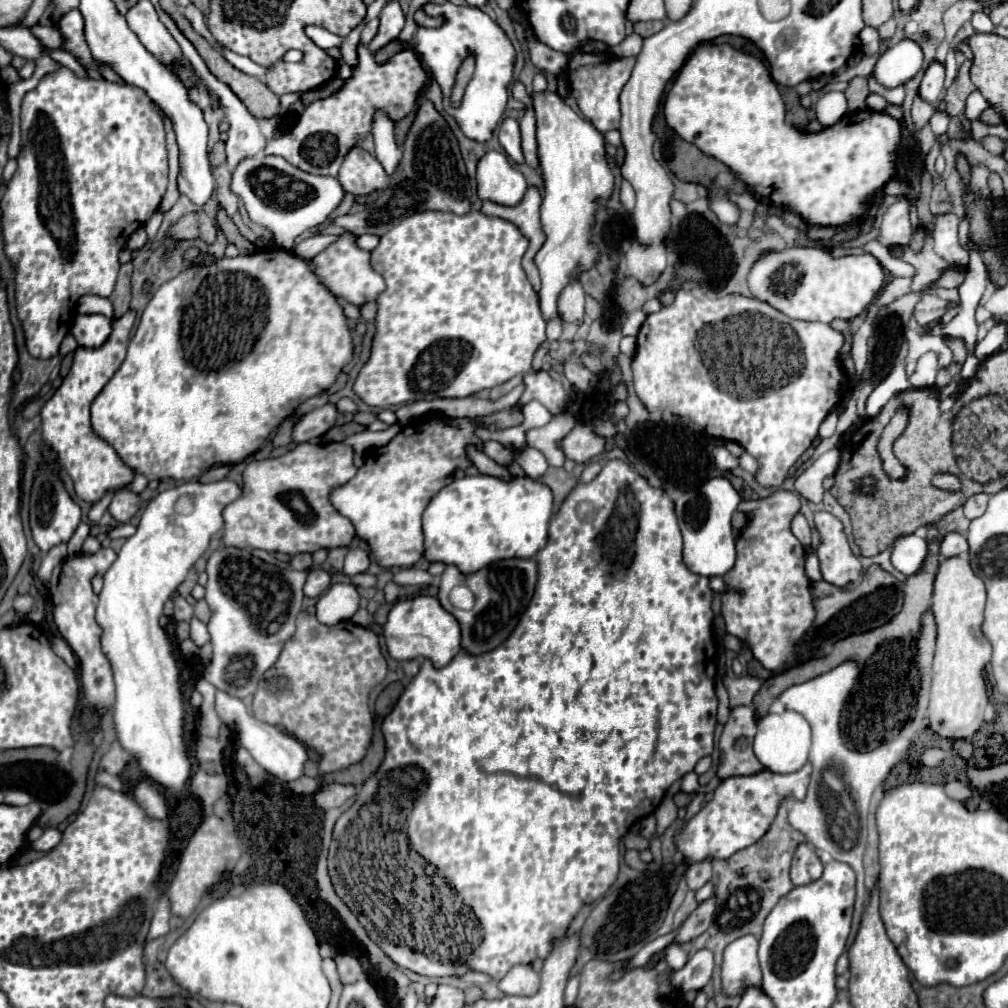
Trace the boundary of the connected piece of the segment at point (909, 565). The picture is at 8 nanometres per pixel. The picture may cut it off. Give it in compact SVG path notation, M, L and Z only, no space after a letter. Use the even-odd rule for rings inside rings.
M922 526L911 535L900 536L892 544L892 566L904 576L912 576L922 567L928 553L926 534L927 526Z

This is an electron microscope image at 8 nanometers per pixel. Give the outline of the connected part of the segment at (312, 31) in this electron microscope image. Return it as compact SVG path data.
M306 26L304 28L304 32L306 32L306 36L314 42L314 44L332 44L332 46L342 46L342 42L344 42L344 38L342 36L336 36L336 34L330 34L328 30L324 30L324 28L320 28L320 26Z

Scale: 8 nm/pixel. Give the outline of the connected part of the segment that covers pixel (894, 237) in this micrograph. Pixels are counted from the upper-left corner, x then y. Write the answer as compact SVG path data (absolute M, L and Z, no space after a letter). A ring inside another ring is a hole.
M908 202L892 204L884 216L880 226L880 244L884 246L906 246L910 242L910 218L908 218Z

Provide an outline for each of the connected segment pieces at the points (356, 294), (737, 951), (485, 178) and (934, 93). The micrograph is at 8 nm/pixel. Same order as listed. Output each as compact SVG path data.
M342 234L334 244L330 244L324 252L320 252L314 258L314 262L316 262L318 276L330 288L330 292L344 296L354 306L362 306L364 302L372 302L384 290L384 278L370 268L370 252L360 250L354 244L352 234Z
M752 934L738 938L724 950L722 962L722 984L728 994L740 994L742 988L760 984L760 964L758 964L758 940Z
M486 152L478 162L478 196L502 206L516 206L526 192L526 178L502 152Z
M932 60L928 68L924 70L924 78L920 84L920 96L928 100L930 104L938 102L938 96L944 86L944 76L946 76L946 64L940 60Z

